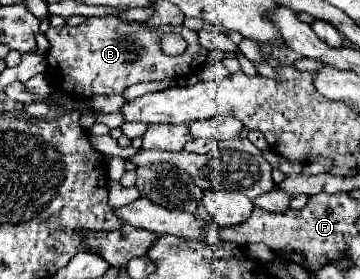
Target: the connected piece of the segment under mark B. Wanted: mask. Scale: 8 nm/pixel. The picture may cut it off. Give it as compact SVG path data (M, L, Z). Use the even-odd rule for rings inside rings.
M118 16L88 18L80 26L48 28L46 38L50 47L46 62L50 82L62 92L92 98L96 94L122 94L124 88L138 82L196 74L208 56L208 50L200 44L198 34L194 30L188 30L186 26L174 26L174 32L186 40L188 48L180 56L168 56L160 48L164 30L164 26L148 28L144 22L126 22Z

